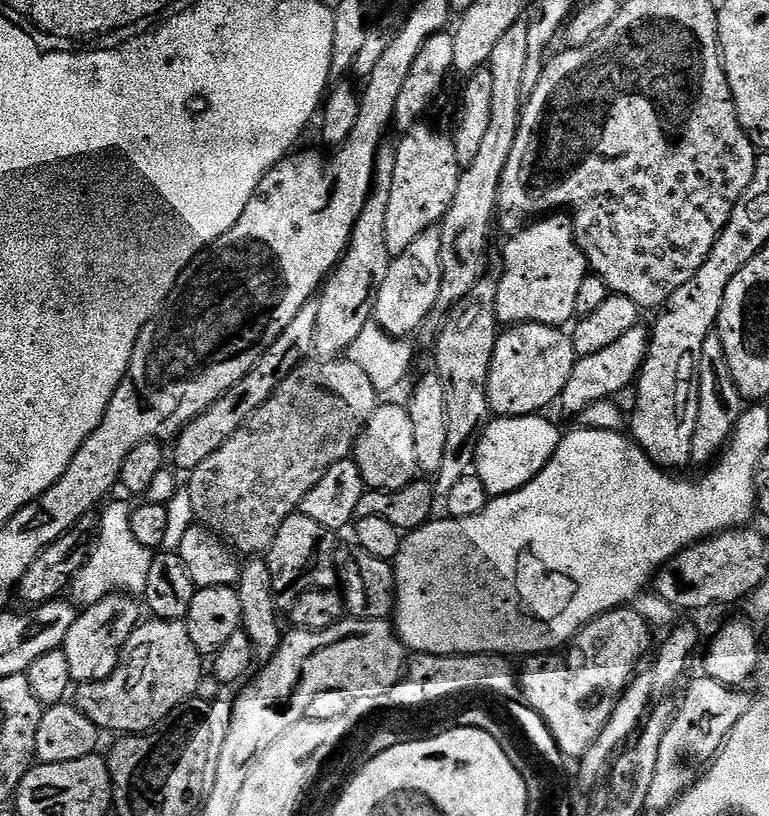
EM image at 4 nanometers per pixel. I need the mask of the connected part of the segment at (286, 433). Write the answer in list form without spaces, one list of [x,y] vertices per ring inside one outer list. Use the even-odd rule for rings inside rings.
[[[309,358],[305,360],[274,390],[271,398],[253,414],[252,419],[248,421],[245,427],[238,429],[226,442],[222,442],[222,446],[218,446],[218,450],[214,450],[214,454],[210,454],[210,458],[206,458],[206,462],[202,462],[202,466],[195,468],[187,477],[188,492],[186,492],[186,498],[192,507],[193,517],[205,528],[215,532],[225,544],[231,546],[237,553],[267,553],[278,534],[278,528],[282,526],[282,522],[286,522],[286,518],[297,515],[302,498],[306,498],[306,494],[310,494],[313,486],[322,479],[322,474],[326,474],[326,470],[330,470],[330,466],[334,466],[334,462],[342,462],[353,455],[356,439],[360,437],[362,430],[370,422],[370,418],[376,412],[377,407],[378,393],[374,382],[370,382],[370,378],[366,376],[366,370],[362,370],[362,366],[358,366],[351,358],[334,360]]]

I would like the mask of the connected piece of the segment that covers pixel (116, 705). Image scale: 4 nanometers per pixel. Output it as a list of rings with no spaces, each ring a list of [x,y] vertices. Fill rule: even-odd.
[[[148,618],[132,631],[120,654],[120,664],[107,678],[92,680],[75,689],[74,706],[105,733],[150,732],[163,725],[181,704],[199,693],[196,691],[204,672],[206,676],[205,661],[194,642],[190,642],[184,620]]]

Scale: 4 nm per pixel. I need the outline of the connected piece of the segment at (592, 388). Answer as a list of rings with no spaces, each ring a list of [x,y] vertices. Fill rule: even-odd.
[[[637,326],[627,331],[622,338],[611,346],[606,346],[606,350],[598,350],[598,354],[586,354],[579,357],[570,370],[570,382],[562,390],[558,401],[558,408],[561,408],[568,416],[579,417],[590,406],[599,400],[616,398],[619,392],[624,392],[635,385],[640,368],[644,365],[644,359],[648,356],[648,341],[650,332],[647,327]]]

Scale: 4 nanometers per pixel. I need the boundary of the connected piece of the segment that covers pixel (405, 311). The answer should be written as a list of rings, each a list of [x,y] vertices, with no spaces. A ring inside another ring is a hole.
[[[439,231],[423,232],[406,250],[402,250],[400,256],[393,256],[392,265],[382,281],[382,286],[376,295],[376,310],[374,313],[375,323],[379,324],[384,331],[392,336],[401,338],[411,337],[411,332],[416,332],[424,324],[428,315],[436,312],[438,302],[438,290],[442,286],[442,238]]]

